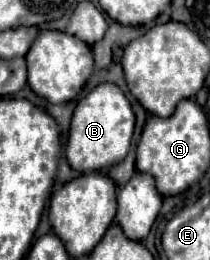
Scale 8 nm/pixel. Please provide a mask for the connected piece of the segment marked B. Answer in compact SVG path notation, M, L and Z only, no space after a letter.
M115 83L97 85L75 107L69 141L65 149L69 165L83 173L107 171L111 165L125 159L133 139L133 129L135 129L135 115L123 91Z

